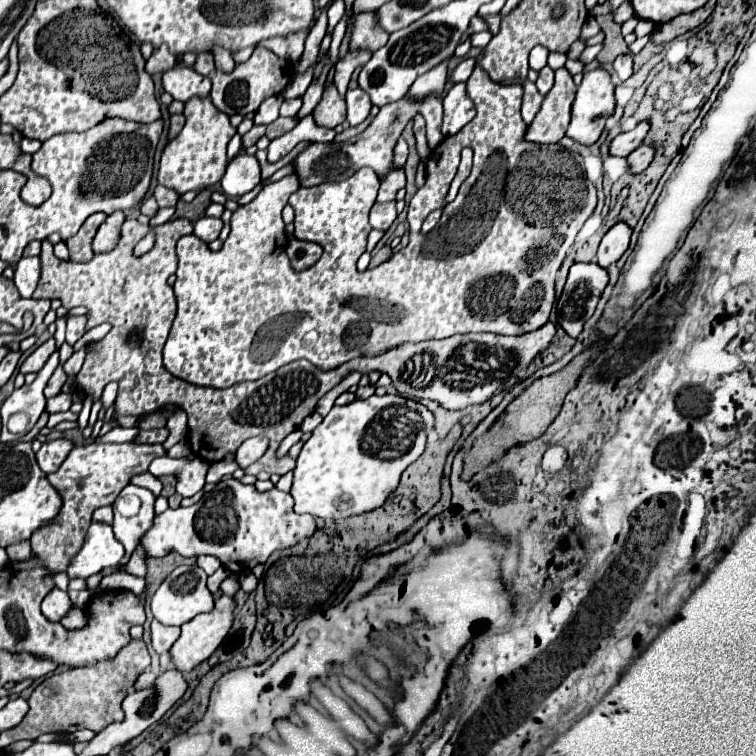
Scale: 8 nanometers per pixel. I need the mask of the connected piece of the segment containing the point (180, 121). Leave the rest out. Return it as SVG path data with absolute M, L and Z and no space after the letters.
M174 114L170 118L170 127L168 132L168 142L173 140L182 130L185 124L185 117L183 114Z

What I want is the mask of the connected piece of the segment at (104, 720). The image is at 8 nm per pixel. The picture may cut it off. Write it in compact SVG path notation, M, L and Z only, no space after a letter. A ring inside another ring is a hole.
M130 641L120 653L110 661L100 661L88 667L76 667L62 673L54 673L44 679L30 695L30 711L20 725L6 733L6 743L36 739L42 733L74 733L78 729L90 729L94 733L102 731L106 725L124 719L122 701L134 687L140 673L150 667L150 655L144 641Z

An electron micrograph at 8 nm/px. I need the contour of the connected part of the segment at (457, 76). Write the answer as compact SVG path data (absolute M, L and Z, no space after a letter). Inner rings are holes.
M472 58L464 59L452 72L450 82L466 82L475 67L475 62Z

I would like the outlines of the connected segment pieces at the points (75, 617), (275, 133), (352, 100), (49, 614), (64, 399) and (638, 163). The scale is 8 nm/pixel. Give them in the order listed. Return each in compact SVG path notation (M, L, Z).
M74 607L72 609L72 615L68 615L66 619L62 619L64 623L62 623L62 627L64 629L68 629L68 631L74 631L74 629L80 629L84 623L88 623L88 619L84 619L84 613L78 609L78 607Z
M278 117L276 121L272 121L272 123L266 127L266 137L268 137L268 139L276 139L276 137L284 135L286 131L290 131L294 125L296 125L296 119Z
M348 87L348 91L346 91L346 105L348 105L346 123L352 125L352 127L360 125L370 115L370 107L372 107L368 95L360 87L356 87L356 89Z
M52 589L48 593L48 597L44 597L42 601L42 615L50 621L60 621L62 617L66 617L72 609L72 601L68 597L68 593L60 591L60 589Z
M58 393L56 397L46 401L46 413L58 413L58 411L68 411L72 405L72 395L70 393Z
M644 141L632 155L628 155L628 171L630 173L642 173L650 161L652 161L652 155L654 155L654 149L648 145L648 141Z

